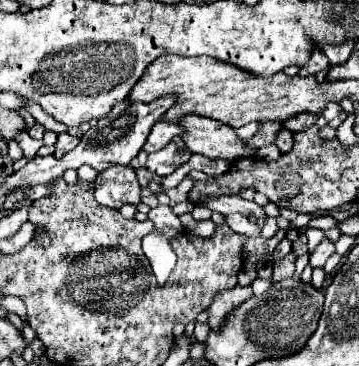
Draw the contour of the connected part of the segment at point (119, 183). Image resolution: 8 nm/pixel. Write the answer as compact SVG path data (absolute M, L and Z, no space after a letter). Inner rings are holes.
M114 165L102 173L98 173L94 181L94 197L100 205L120 209L126 203L140 205L140 183L136 173L130 167Z

